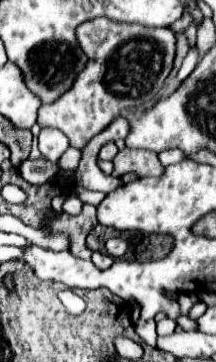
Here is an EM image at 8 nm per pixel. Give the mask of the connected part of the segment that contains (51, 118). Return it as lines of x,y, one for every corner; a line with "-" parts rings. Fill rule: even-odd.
93,18
83,22
77,28
77,42
83,48
87,56
85,70
77,74
73,86
61,94
55,102
51,104
41,104
37,124
41,128
59,128
71,142
71,146
83,150
87,142
103,132
117,116
121,116
125,110
131,108
145,108
149,106
155,96
161,92
165,78
173,70
173,60
175,60
175,30
171,28
147,28
141,24
127,24
127,22
113,22
109,18
-
91,36
101,36
101,40
93,40

